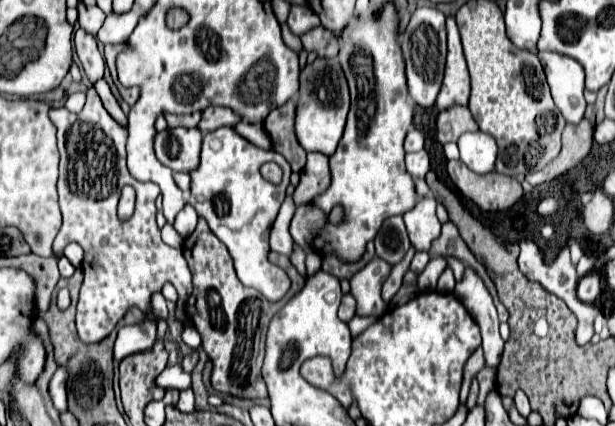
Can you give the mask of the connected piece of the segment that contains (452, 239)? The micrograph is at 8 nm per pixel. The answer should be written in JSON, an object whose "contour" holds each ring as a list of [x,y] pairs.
{"contour":[[[446,221],[446,223],[442,225],[440,237],[438,237],[436,241],[432,241],[430,255],[442,255],[442,257],[454,255],[454,257],[458,257],[464,265],[472,267],[472,269],[484,279],[488,291],[490,291],[494,297],[498,295],[498,293],[496,293],[496,285],[492,285],[492,281],[490,281],[490,275],[488,275],[488,271],[486,271],[486,265],[480,263],[480,261],[474,257],[474,253],[468,249],[468,245],[466,245],[464,239],[460,237],[460,233],[458,233],[458,229],[456,229],[456,225],[454,225],[452,221]]]}

